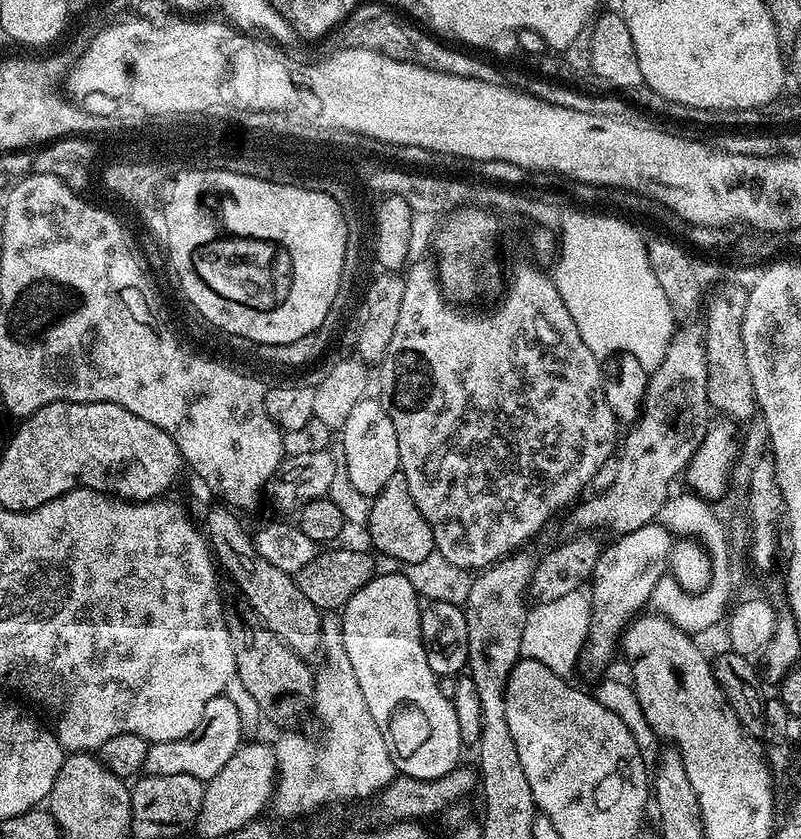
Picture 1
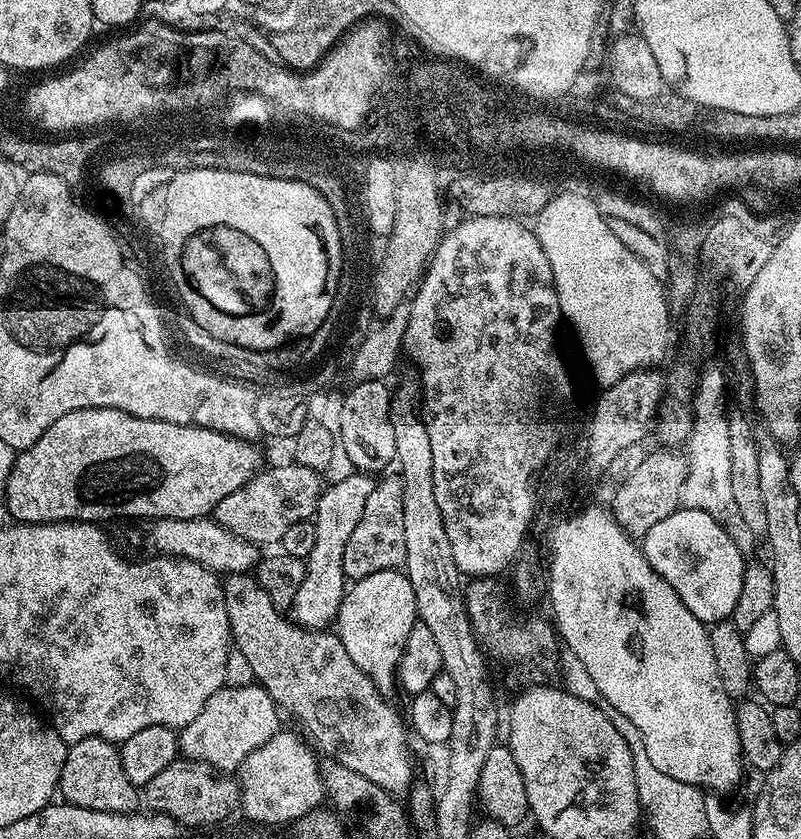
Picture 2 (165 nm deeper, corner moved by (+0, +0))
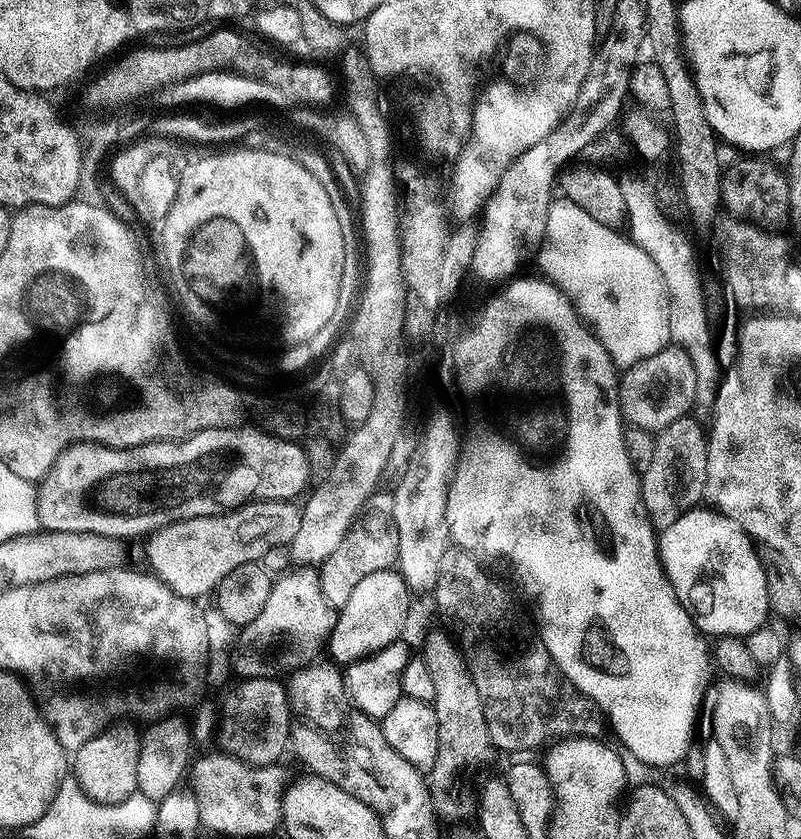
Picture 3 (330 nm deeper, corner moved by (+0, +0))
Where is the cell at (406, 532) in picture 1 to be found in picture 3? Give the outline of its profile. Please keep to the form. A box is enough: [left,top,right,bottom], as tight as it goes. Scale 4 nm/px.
[319,490,398,610]

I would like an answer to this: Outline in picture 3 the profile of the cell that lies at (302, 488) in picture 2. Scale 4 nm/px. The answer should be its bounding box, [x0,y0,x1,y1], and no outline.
[146,502,276,599]

